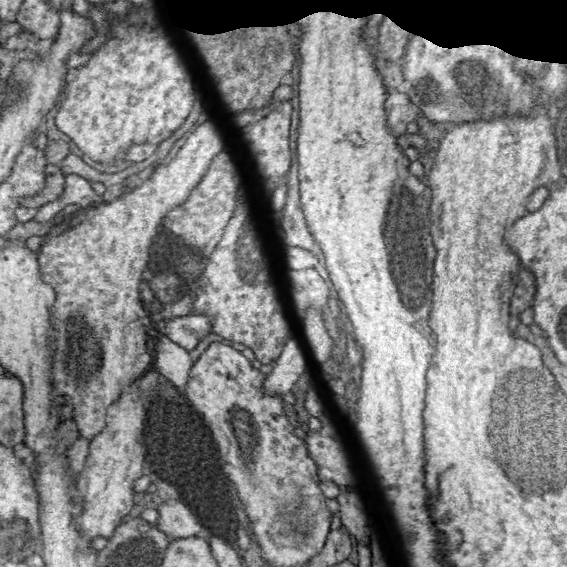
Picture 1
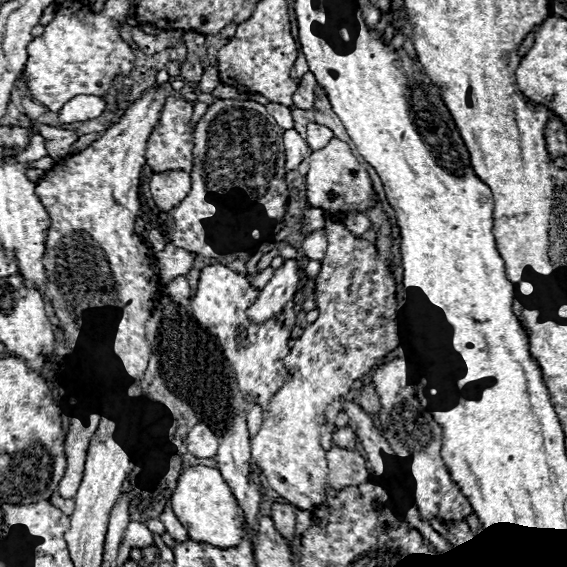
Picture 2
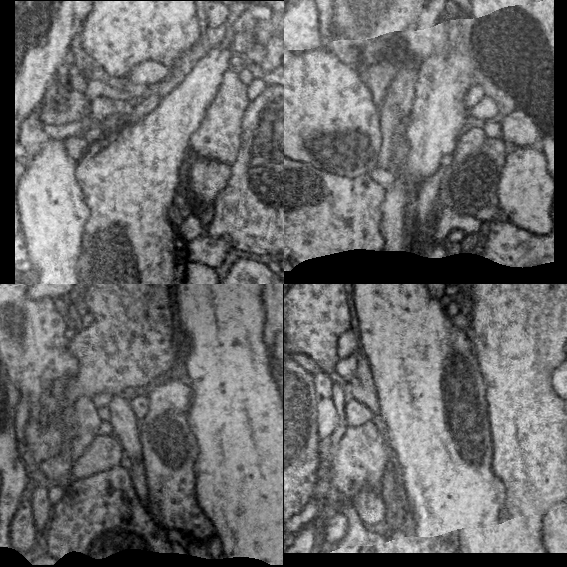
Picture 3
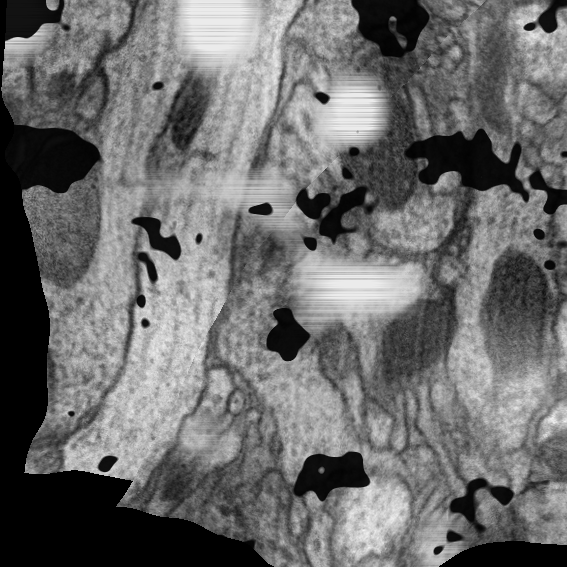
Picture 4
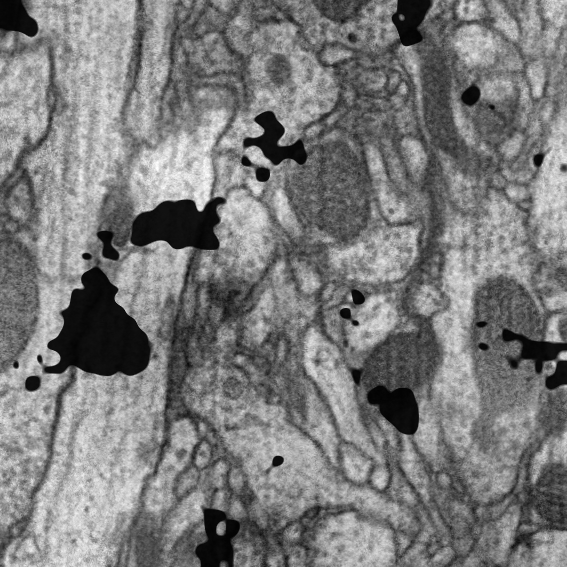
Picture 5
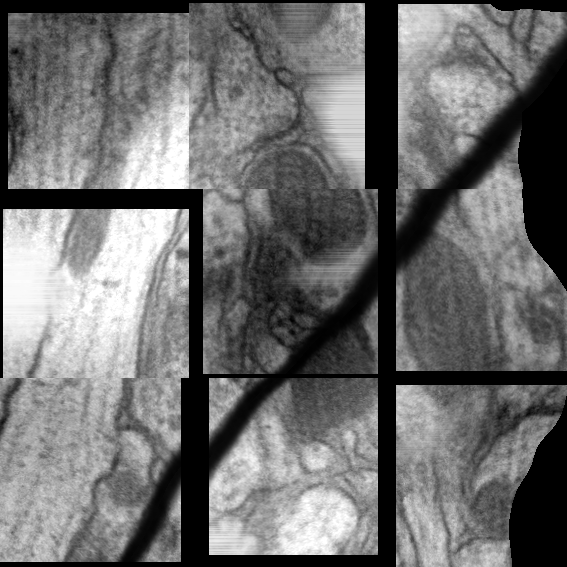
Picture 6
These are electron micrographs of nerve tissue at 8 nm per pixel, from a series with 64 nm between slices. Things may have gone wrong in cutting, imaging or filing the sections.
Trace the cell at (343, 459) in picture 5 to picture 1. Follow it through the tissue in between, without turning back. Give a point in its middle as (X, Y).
(177, 517)

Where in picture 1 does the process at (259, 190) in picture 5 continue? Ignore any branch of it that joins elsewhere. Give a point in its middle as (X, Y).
(298, 260)

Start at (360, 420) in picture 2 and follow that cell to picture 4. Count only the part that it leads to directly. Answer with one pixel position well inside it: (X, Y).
(227, 445)

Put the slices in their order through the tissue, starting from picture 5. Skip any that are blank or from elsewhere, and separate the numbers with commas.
5, 4, 6, 2, 3, 1

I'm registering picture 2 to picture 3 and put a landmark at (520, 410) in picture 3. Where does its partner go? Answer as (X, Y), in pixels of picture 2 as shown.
(489, 114)

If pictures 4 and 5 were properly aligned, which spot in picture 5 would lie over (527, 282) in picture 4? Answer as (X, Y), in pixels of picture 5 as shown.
(511, 301)

